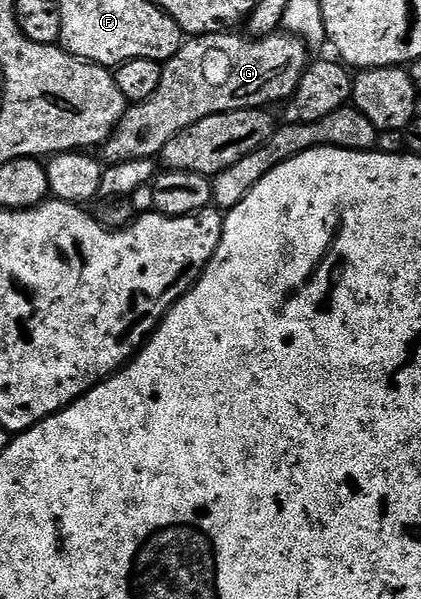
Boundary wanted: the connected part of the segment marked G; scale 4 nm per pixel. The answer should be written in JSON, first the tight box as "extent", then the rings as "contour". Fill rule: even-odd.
{"extent":[102,32,310,164],"contour":[[[225,32],[222,34],[201,34],[199,36],[189,37],[184,45],[180,47],[180,51],[178,51],[169,62],[163,63],[162,84],[158,88],[158,92],[154,92],[154,96],[150,96],[150,100],[129,105],[128,109],[125,110],[122,120],[112,129],[111,136],[104,142],[102,147],[103,161],[111,164],[114,162],[125,162],[126,160],[142,160],[143,158],[155,159],[163,152],[165,144],[170,140],[174,140],[174,136],[178,136],[178,132],[182,132],[186,128],[198,124],[198,120],[206,120],[206,116],[214,116],[218,112],[268,108],[271,107],[271,102],[287,103],[289,99],[291,99],[293,92],[298,88],[298,84],[304,75],[304,69],[308,67],[310,61],[310,55],[308,55],[308,53],[310,53],[309,47],[301,40],[301,38],[295,38],[293,34],[287,32],[277,32],[270,36],[266,36],[265,38],[254,38],[251,36],[239,38],[238,35],[239,33],[236,32]]]}

